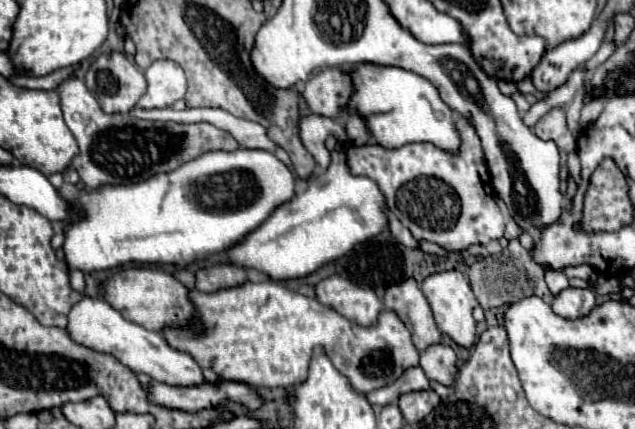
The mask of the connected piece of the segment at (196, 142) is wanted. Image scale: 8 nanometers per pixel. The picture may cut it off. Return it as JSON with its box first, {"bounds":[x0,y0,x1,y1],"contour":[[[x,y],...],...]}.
{"bounds":[57,75,239,189],"contour":[[[71,75],[57,85],[65,123],[77,139],[79,155],[73,157],[71,165],[79,173],[85,187],[95,189],[99,185],[127,185],[139,183],[155,173],[167,173],[179,165],[207,153],[207,151],[235,151],[239,143],[211,123],[173,123],[173,121],[143,121],[129,115],[107,115],[101,111],[95,97],[89,93],[85,83]]]}

